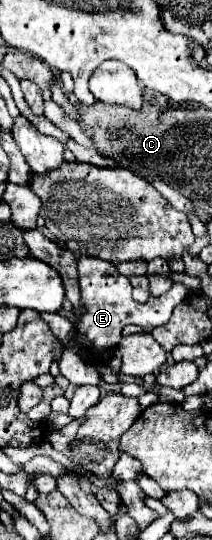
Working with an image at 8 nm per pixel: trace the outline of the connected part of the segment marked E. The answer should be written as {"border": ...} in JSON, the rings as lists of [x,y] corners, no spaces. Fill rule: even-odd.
{"border":[[[81,257],[79,259],[79,287],[81,287],[81,309],[73,309],[75,319],[71,321],[75,331],[81,333],[89,343],[91,351],[97,357],[107,355],[117,347],[121,339],[121,331],[125,325],[139,325],[143,331],[151,331],[169,321],[173,309],[185,299],[185,285],[173,283],[173,287],[161,297],[149,297],[147,303],[137,303],[131,297],[131,283],[127,277],[119,275],[115,265],[97,257]]]}

